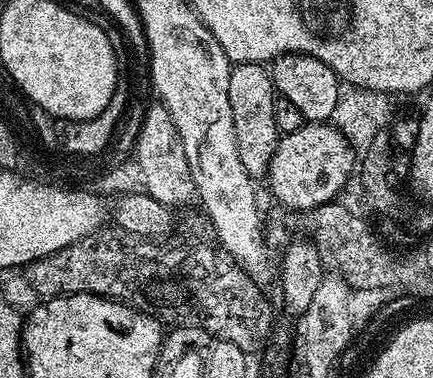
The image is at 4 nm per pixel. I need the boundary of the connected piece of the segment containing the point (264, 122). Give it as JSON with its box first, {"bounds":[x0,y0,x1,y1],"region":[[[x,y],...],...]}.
{"bounds":[230,62,281,176],"region":[[[238,62],[230,72],[230,112],[234,112],[234,136],[242,168],[253,176],[267,175],[268,165],[281,140],[280,129],[274,124],[274,108],[278,95],[272,85],[272,75],[261,63]]]}

